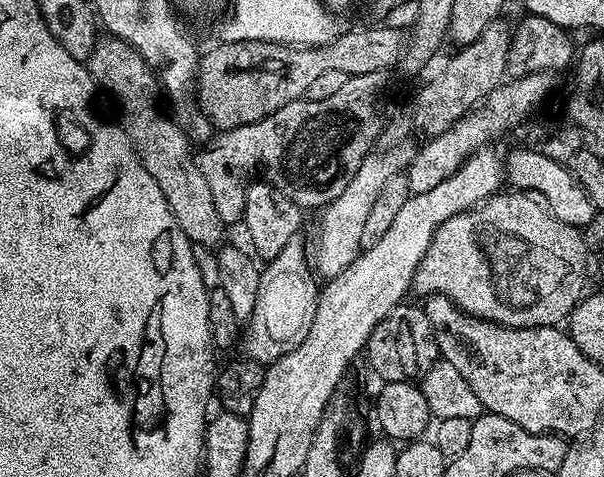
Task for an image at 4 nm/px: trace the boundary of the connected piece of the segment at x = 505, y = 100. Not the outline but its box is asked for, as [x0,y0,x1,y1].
[404,73,553,194]

